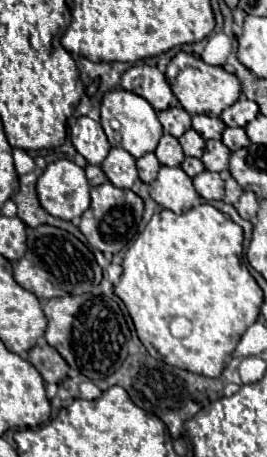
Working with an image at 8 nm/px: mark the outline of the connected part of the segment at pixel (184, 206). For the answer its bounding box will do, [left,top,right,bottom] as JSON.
[151,166,197,214]

